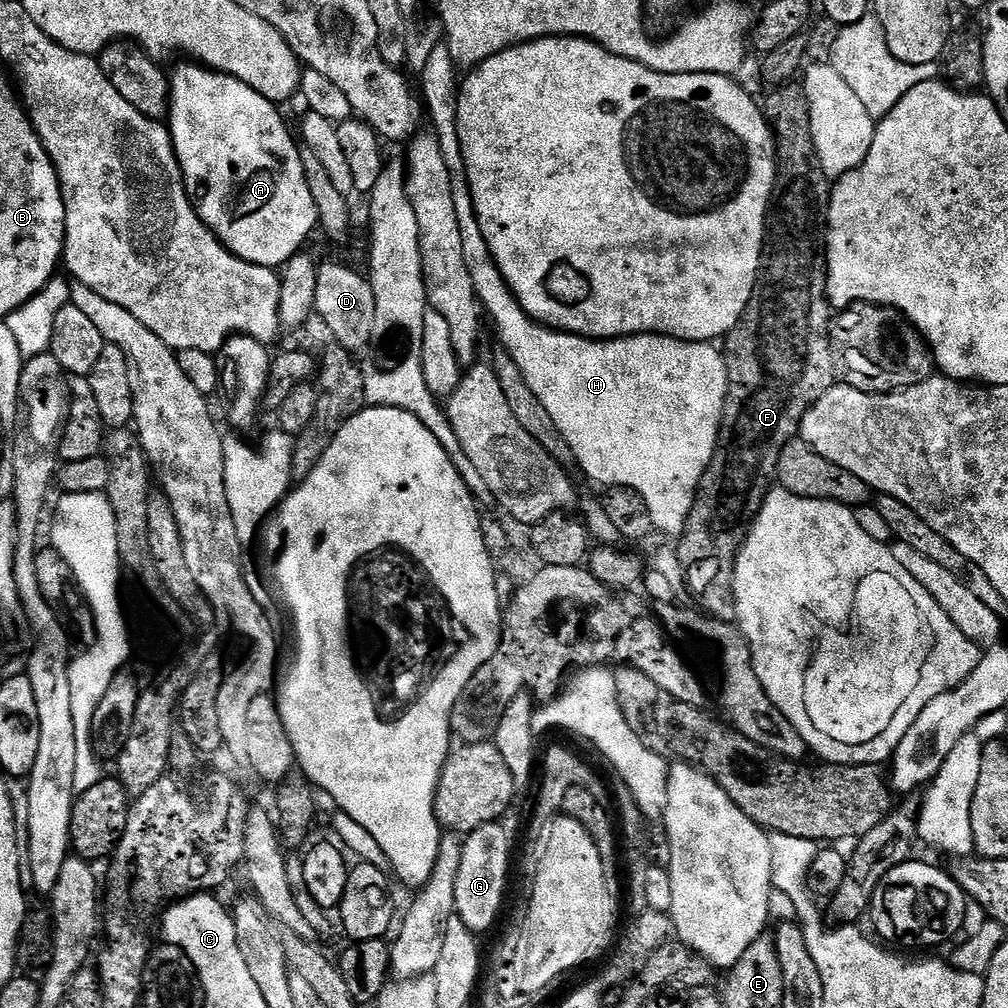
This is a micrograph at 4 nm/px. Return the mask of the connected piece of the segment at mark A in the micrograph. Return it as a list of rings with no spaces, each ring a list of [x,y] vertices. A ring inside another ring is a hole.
[[[180,62],[173,72],[170,72],[170,131],[172,134],[172,144],[176,148],[176,157],[180,163],[180,169],[184,175],[184,185],[188,191],[188,197],[192,199],[192,205],[196,208],[196,213],[202,218],[202,222],[212,231],[213,234],[234,255],[242,258],[248,264],[257,264],[263,268],[279,269],[288,263],[291,256],[297,255],[301,251],[300,248],[308,240],[308,235],[318,228],[318,217],[316,207],[314,206],[314,198],[310,198],[310,190],[306,187],[306,174],[302,170],[302,158],[300,157],[301,145],[298,143],[297,137],[290,129],[284,125],[284,120],[280,117],[280,112],[275,103],[266,99],[262,94],[258,94],[258,90],[254,90],[250,86],[246,86],[246,82],[242,82],[238,78],[228,76],[225,72],[216,72],[213,68],[205,68],[199,62]]]

